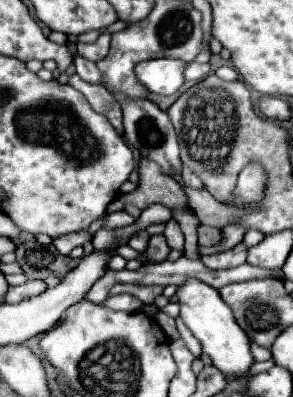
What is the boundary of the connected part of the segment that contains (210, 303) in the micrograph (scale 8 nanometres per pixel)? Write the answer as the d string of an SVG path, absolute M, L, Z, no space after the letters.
M187 278L177 288L177 298L179 298L179 306L181 306L181 314L179 314L181 320L193 332L193 336L201 342L203 354L207 354L213 360L213 366L219 368L227 378L237 378L237 376L245 374L249 370L249 366L253 364L253 356L249 350L249 338L235 322L231 308L223 302L219 292L201 280Z

